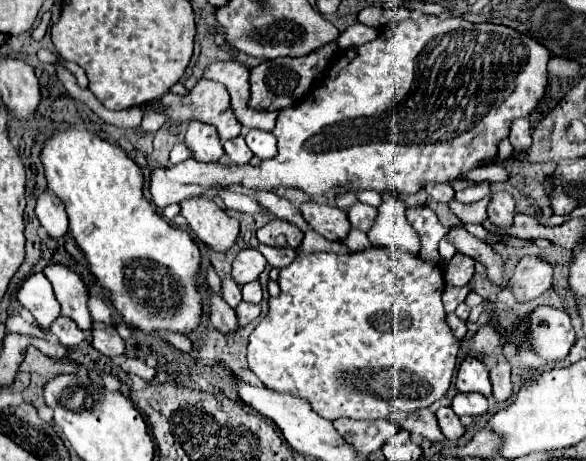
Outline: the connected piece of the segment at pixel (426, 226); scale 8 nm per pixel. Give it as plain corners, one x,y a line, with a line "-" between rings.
422,206
422,208
408,208
408,222
414,226
414,230
420,234
420,258
426,262
440,264
440,254
438,254
438,242
444,238
449,227
442,226
436,218
436,214

